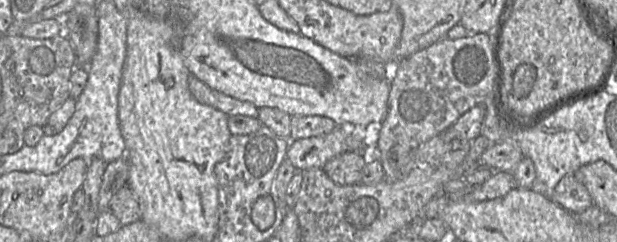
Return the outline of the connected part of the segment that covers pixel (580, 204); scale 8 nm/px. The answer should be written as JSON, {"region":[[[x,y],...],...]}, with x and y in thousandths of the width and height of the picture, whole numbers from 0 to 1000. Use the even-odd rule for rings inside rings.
{"region":[[[917,723],[904,752],[893,826],[930,888],[947,876],[961,847],[950,773],[929,723]]]}

